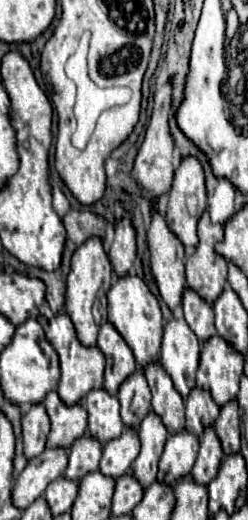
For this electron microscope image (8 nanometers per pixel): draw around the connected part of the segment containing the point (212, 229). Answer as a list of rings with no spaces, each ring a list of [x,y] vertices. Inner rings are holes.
[[[208,211],[198,223],[200,243],[192,255],[186,257],[186,281],[204,301],[214,303],[226,287],[228,265],[214,253],[214,245],[224,239],[224,225],[212,225]]]

